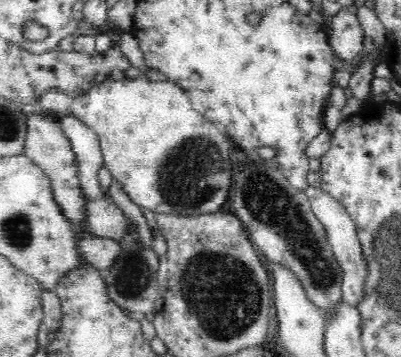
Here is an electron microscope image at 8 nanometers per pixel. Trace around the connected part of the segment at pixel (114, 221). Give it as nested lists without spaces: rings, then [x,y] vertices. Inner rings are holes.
[[[100,198],[88,202],[86,228],[96,237],[115,239],[126,237],[132,230],[130,218],[110,199]]]

